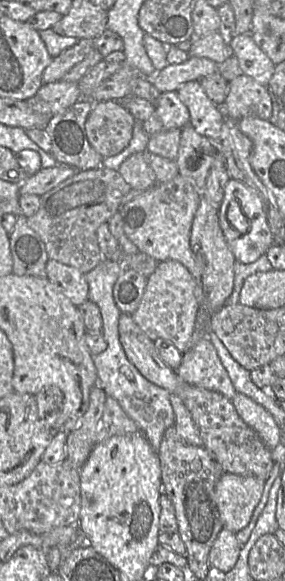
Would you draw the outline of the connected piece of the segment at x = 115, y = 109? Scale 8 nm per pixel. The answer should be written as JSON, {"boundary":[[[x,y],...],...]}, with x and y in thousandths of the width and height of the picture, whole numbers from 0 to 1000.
{"boundary":[[[421,174],[333,176],[298,210],[305,238],[361,270],[432,260],[467,236],[474,203]]]}

